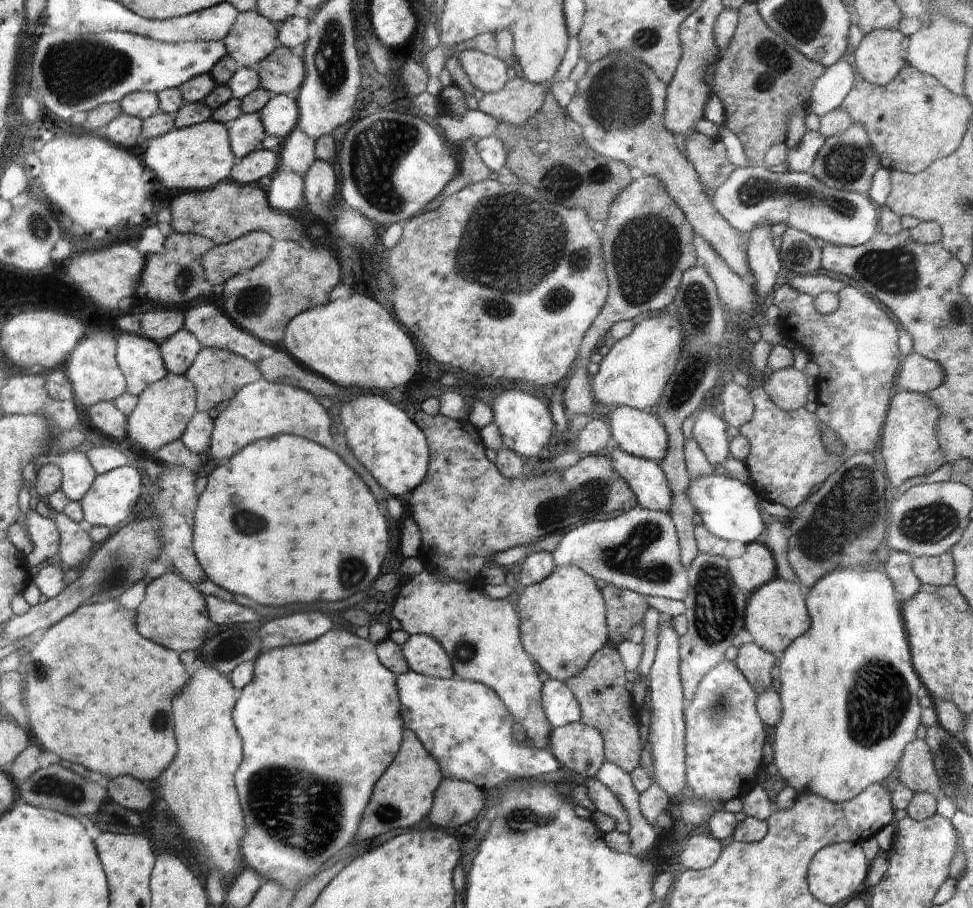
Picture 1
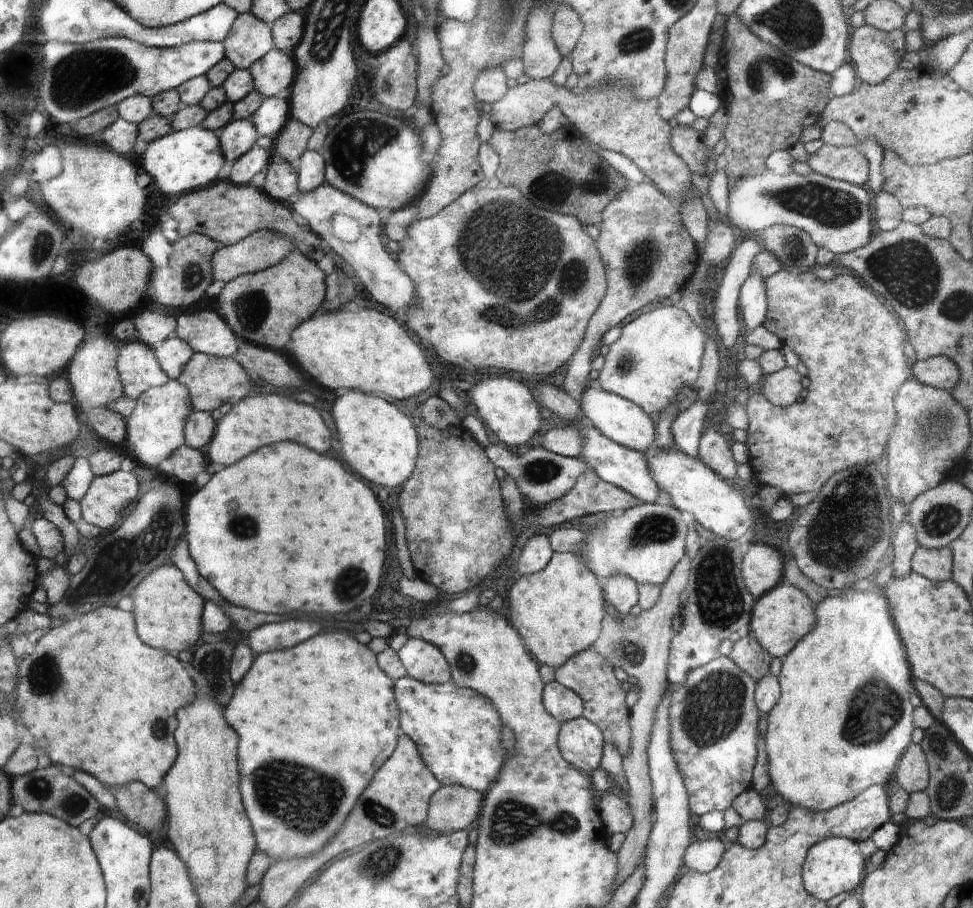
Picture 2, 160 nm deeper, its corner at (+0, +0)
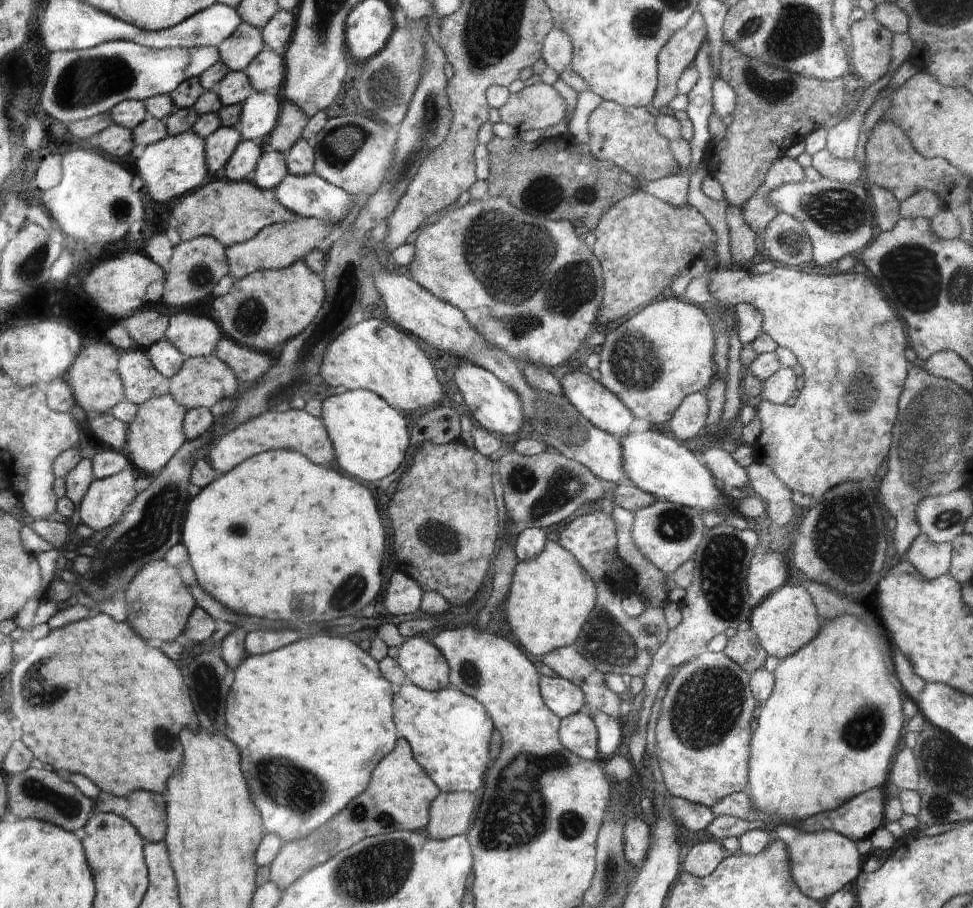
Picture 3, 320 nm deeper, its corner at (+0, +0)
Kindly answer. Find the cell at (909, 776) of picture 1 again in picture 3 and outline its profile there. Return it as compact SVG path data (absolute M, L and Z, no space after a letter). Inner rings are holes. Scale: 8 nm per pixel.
M904 746L896 755L891 770L891 788L893 792L901 790L916 791L919 788L920 770L914 750Z

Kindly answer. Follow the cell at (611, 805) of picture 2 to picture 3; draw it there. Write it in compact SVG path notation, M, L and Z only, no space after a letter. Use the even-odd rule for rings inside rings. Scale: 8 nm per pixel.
M627 818L623 835L626 860L629 862L629 866L638 870L651 848L652 835L650 829L639 818Z

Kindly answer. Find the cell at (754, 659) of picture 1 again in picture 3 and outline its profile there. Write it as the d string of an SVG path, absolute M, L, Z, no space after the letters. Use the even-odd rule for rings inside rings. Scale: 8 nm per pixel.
M752 630L738 631L730 638L724 654L730 656L742 670L749 673L762 668L768 655Z

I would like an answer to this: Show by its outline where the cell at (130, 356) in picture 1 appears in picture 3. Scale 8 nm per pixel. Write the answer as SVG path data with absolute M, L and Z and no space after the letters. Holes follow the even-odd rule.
M125 350L124 358L120 358L120 374L124 374L124 386L128 386L127 399L138 406L168 394L168 377L156 370L146 350Z

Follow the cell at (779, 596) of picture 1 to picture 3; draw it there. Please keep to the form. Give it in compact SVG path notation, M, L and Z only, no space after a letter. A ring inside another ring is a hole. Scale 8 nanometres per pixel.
M789 582L766 600L754 604L749 618L751 630L768 655L777 656L779 659L790 657L816 638L820 630L819 612L816 612L812 604L813 598L810 598L811 594L808 594L808 591L804 586L795 586Z

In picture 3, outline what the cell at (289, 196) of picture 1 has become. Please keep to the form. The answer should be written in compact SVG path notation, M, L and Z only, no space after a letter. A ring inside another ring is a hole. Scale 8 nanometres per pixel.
M267 148L259 158L258 166L250 180L261 189L276 190L288 172L286 154Z

